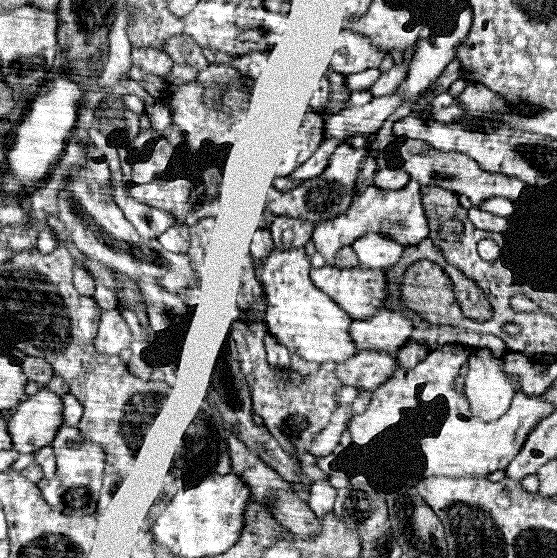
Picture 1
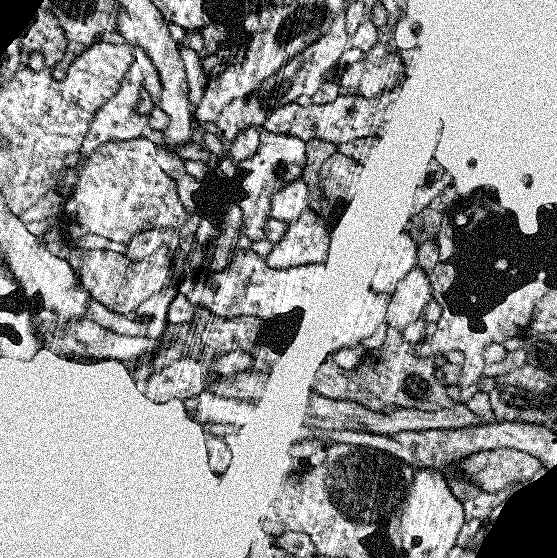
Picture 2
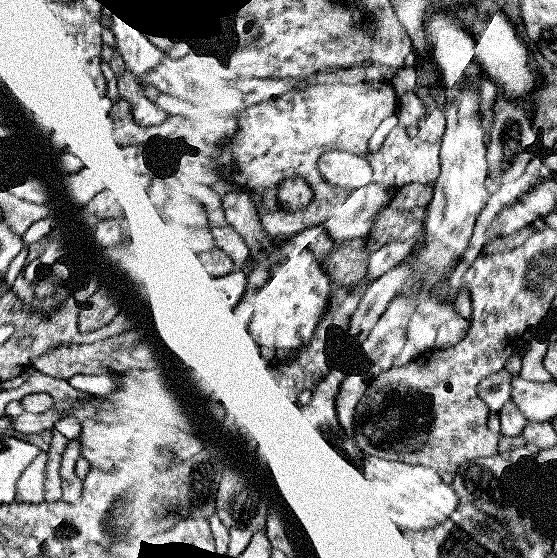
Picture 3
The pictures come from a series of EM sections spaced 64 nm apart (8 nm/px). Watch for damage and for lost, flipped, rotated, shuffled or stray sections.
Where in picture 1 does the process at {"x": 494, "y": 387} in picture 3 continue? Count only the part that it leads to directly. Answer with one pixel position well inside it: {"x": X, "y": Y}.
{"x": 73, "y": 412}

